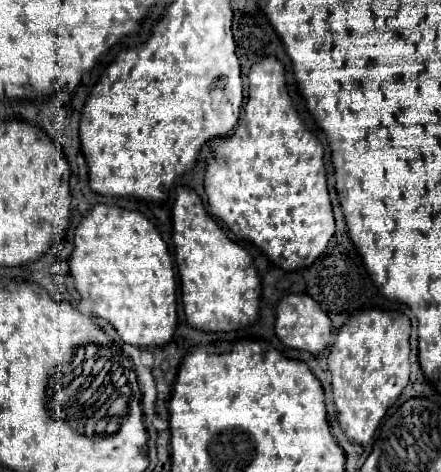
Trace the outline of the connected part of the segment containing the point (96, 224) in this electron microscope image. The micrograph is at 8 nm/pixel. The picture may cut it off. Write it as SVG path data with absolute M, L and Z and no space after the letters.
M97 204L89 208L73 232L73 252L69 258L69 270L75 280L77 292L83 300L91 304L93 316L99 316L113 324L123 342L139 348L149 348L161 346L171 340L177 324L173 262L160 232L141 212L129 212L127 208L107 204Z

